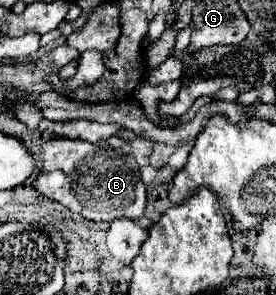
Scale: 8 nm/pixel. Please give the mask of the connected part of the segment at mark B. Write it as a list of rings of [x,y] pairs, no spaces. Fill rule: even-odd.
[[[69,138],[45,140],[41,150],[43,150],[43,156],[41,156],[43,170],[37,174],[37,178],[33,182],[35,190],[41,196],[61,202],[71,212],[77,212],[87,220],[91,220],[91,216],[93,216],[91,210],[107,210],[111,216],[111,222],[117,218],[127,218],[129,210],[125,210],[125,208],[143,208],[143,216],[145,216],[147,190],[145,190],[145,184],[141,182],[139,166],[131,154],[123,154],[123,152],[119,152],[119,148],[111,148],[107,144],[89,144],[83,140],[69,140]]]

